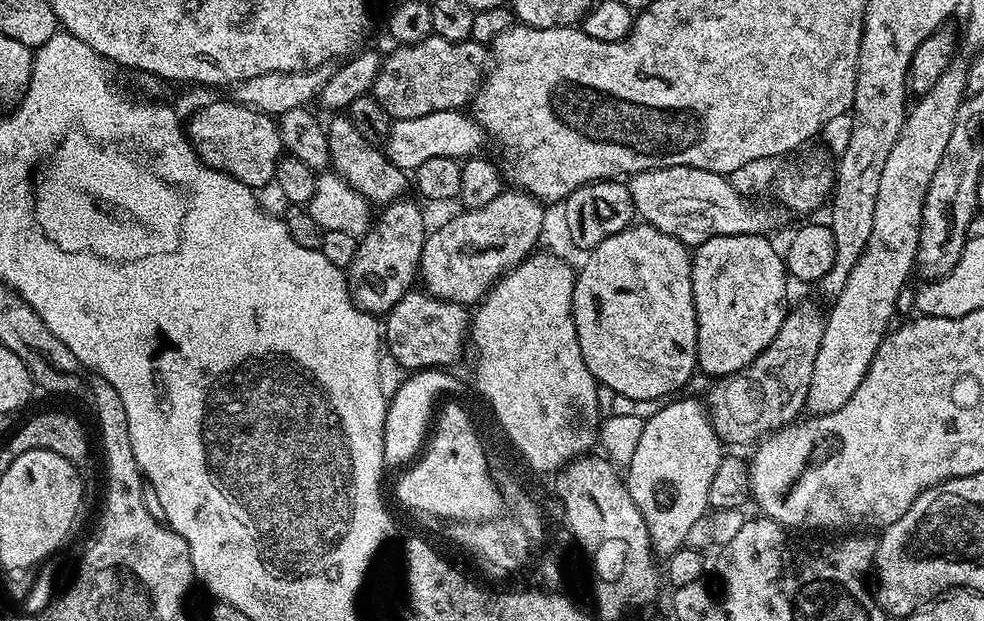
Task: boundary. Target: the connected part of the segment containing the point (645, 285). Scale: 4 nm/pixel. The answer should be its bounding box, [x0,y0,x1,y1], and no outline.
[572,222,697,400]

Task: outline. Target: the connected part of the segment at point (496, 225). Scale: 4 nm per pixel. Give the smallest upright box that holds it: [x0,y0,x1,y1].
[418,191,545,306]

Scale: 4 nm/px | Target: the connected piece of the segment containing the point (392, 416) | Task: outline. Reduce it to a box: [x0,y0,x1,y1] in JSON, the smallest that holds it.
[383,369,460,469]

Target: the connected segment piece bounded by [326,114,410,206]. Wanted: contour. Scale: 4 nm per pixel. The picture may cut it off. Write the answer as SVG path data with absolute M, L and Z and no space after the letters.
M336 114L332 121L327 121L326 129L329 140L329 154L331 159L331 167L336 175L345 180L346 183L353 188L358 194L362 194L373 206L387 206L392 204L405 195L404 192L408 186L410 188L410 176L403 168L397 168L387 155L377 145L372 144L366 138L362 138L362 134L356 128L356 123L350 119L347 114Z

